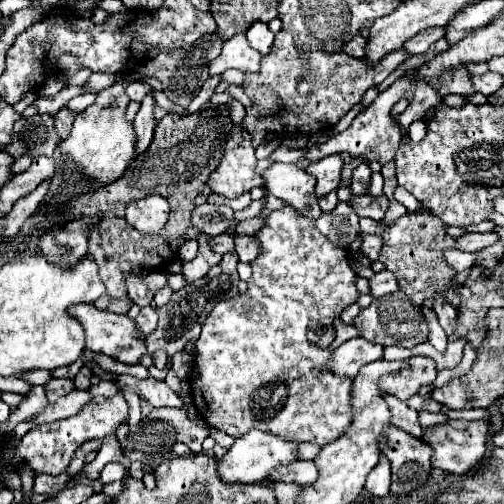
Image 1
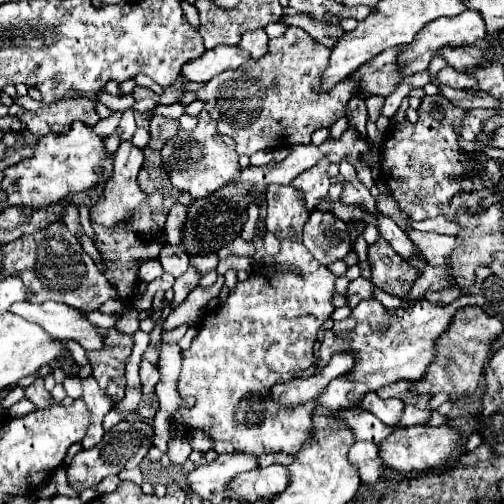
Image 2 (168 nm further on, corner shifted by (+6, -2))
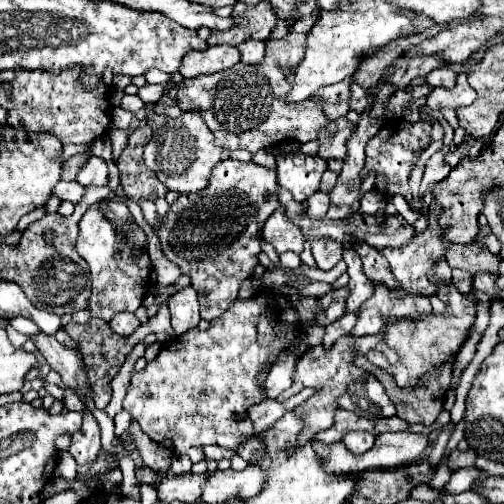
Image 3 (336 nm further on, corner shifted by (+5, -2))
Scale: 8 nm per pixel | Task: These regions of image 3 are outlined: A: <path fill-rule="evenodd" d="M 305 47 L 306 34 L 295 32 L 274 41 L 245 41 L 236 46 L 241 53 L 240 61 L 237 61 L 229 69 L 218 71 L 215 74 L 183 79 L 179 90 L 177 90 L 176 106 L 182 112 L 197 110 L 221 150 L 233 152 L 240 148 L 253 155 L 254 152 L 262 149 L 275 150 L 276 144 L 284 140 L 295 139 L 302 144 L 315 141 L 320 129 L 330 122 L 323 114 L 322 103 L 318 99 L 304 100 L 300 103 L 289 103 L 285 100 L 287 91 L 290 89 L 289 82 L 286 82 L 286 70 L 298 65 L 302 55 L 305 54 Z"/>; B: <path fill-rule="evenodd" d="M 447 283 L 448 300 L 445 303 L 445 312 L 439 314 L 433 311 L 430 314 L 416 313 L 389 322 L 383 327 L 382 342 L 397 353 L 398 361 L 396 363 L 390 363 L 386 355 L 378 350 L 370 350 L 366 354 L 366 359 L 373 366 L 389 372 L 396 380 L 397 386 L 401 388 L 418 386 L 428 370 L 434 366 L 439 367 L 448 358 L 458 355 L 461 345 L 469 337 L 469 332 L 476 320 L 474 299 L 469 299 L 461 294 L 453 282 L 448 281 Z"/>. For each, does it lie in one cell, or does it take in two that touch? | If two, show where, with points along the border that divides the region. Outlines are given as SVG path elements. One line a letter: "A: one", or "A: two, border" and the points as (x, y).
A: two, border (266, 41), (263, 56), (257, 63), (246, 64), (239, 61)
B: one

